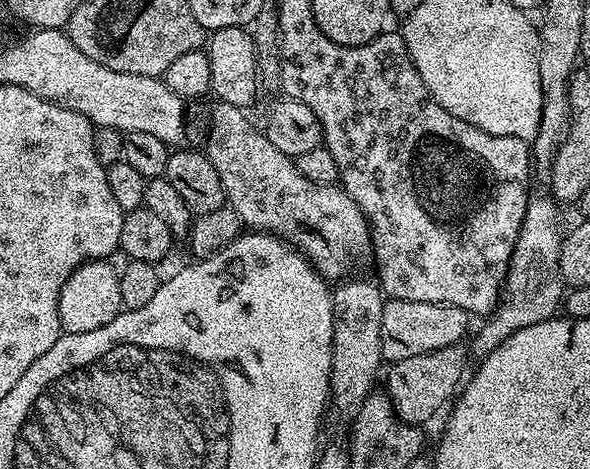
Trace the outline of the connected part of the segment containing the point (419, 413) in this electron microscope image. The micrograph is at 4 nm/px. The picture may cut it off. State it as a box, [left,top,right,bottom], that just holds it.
[386,343,470,426]

